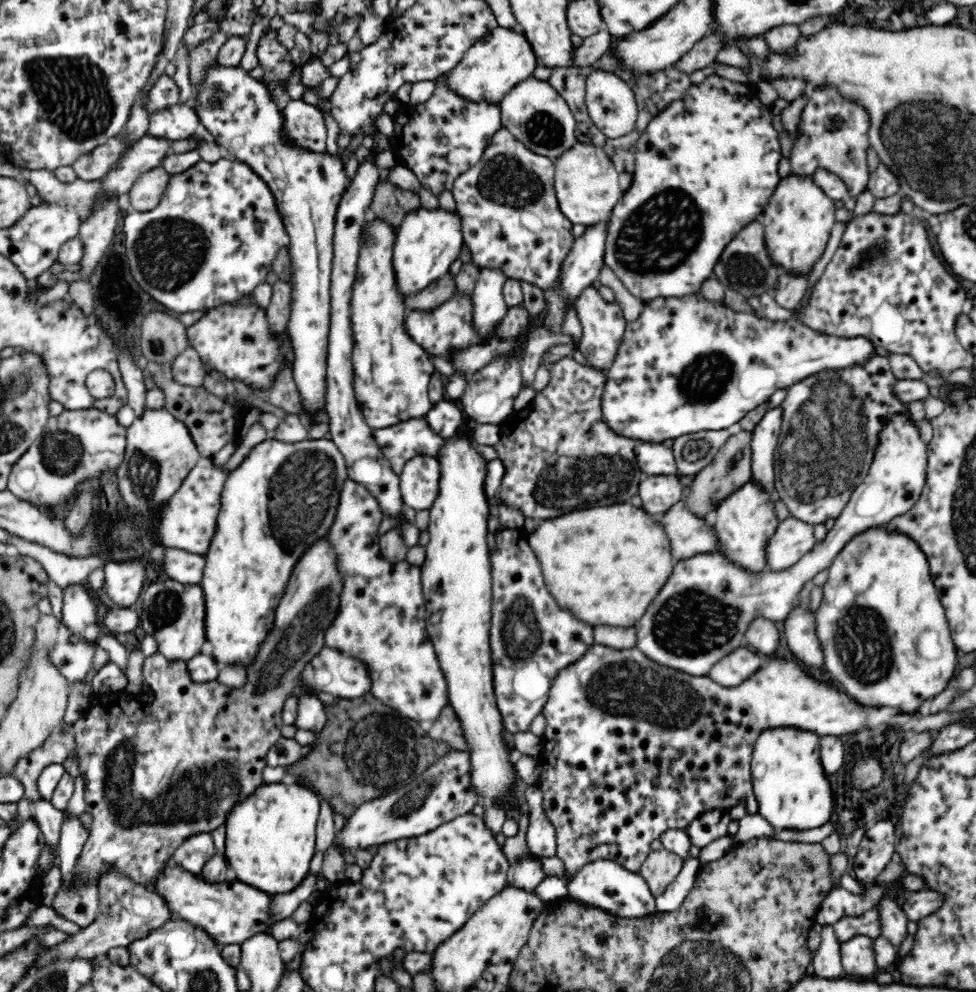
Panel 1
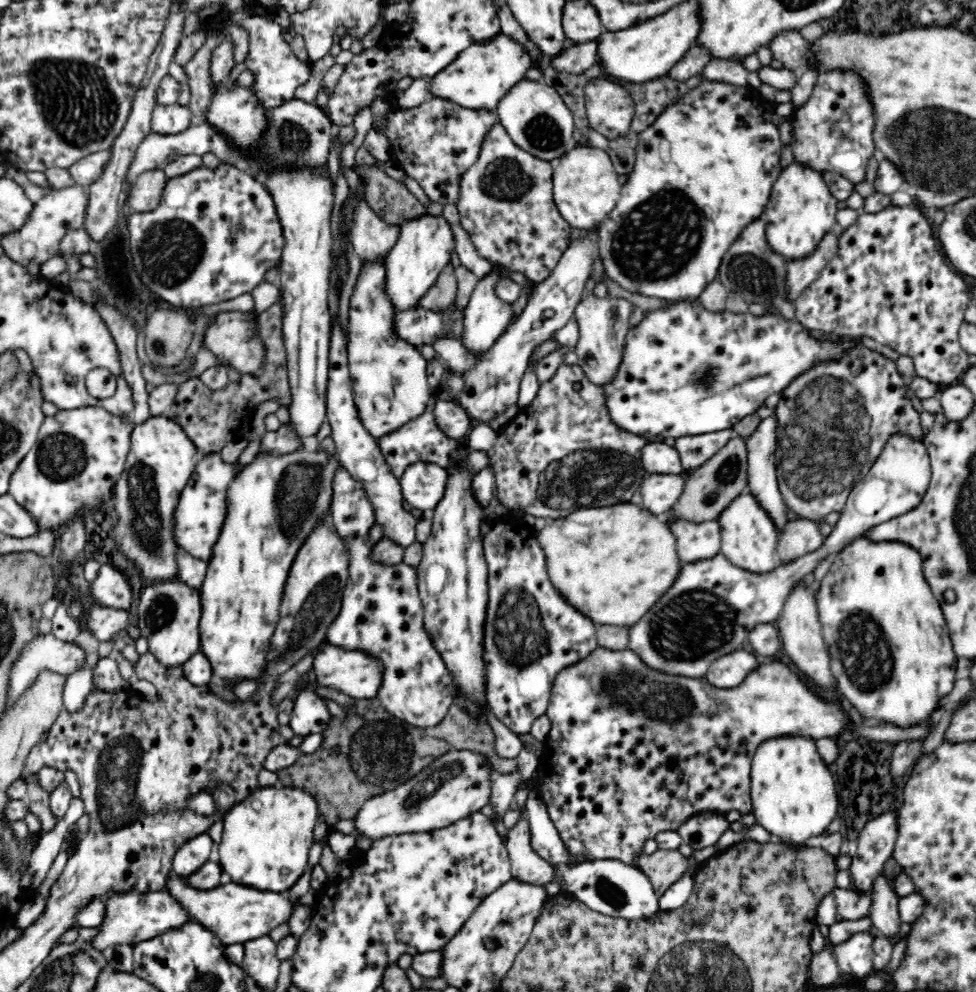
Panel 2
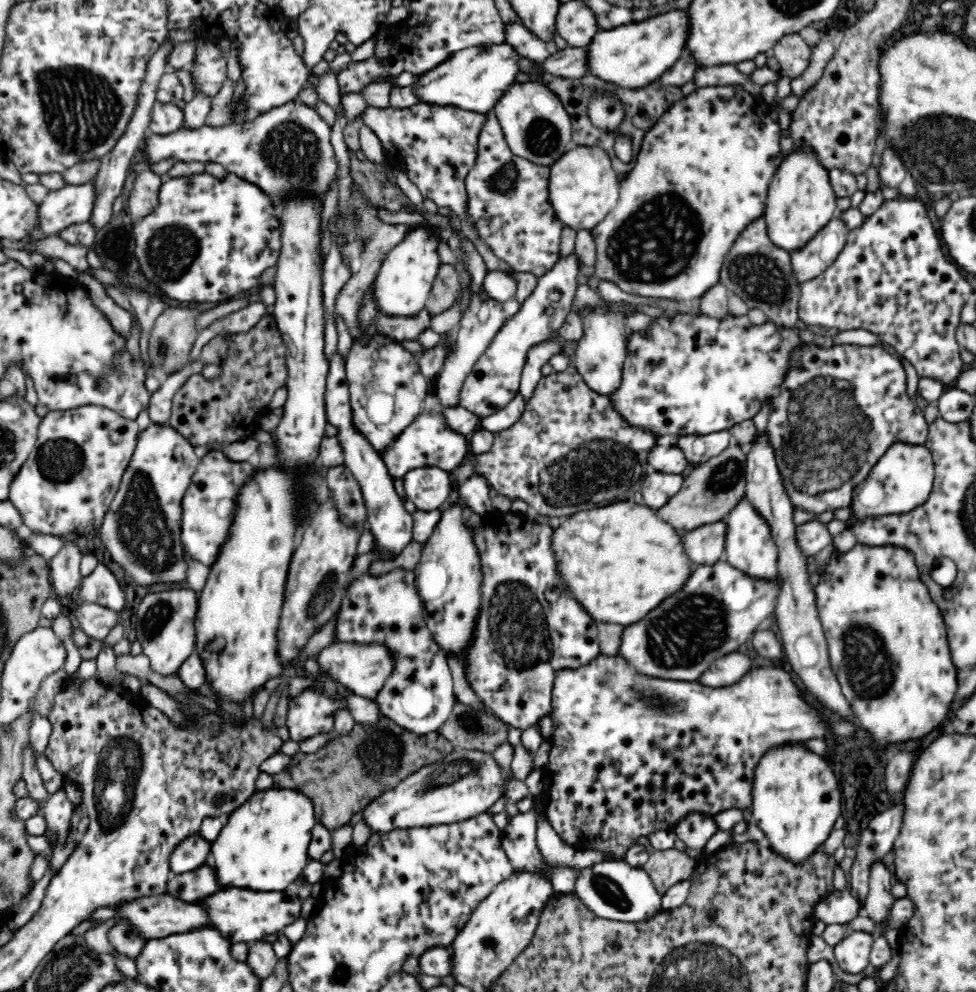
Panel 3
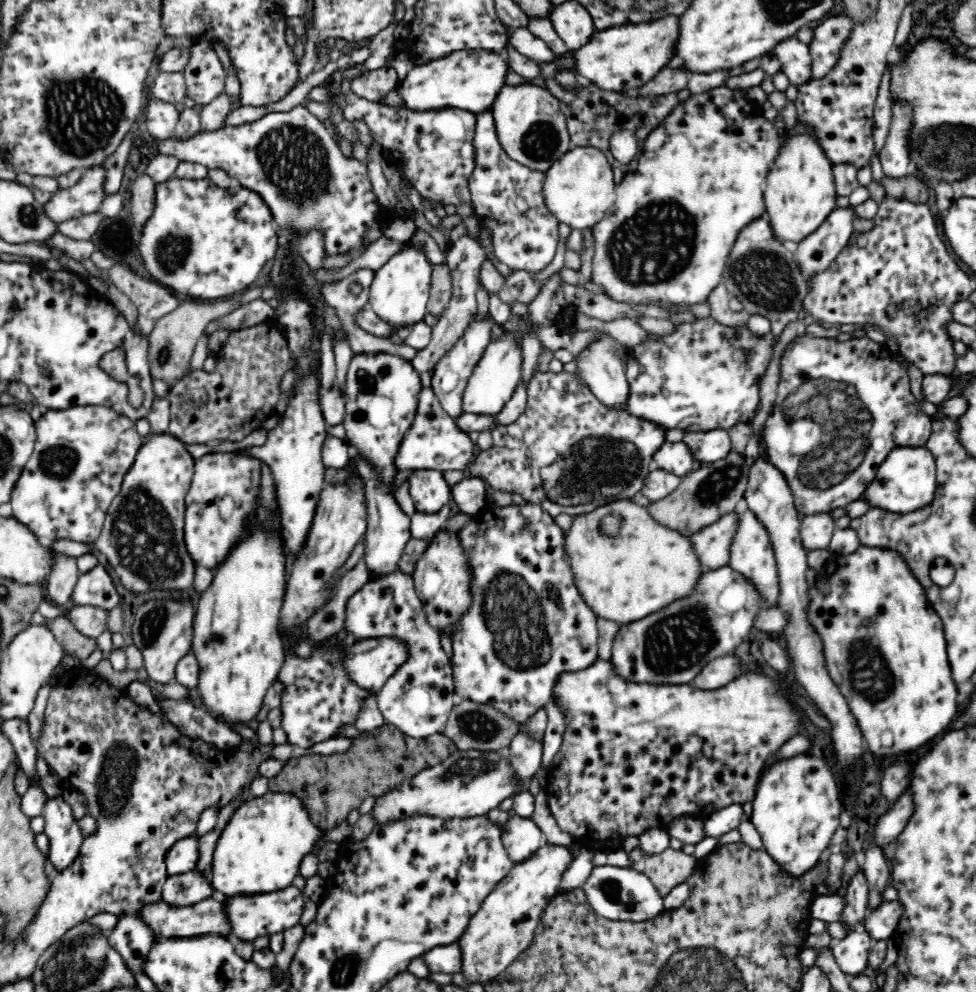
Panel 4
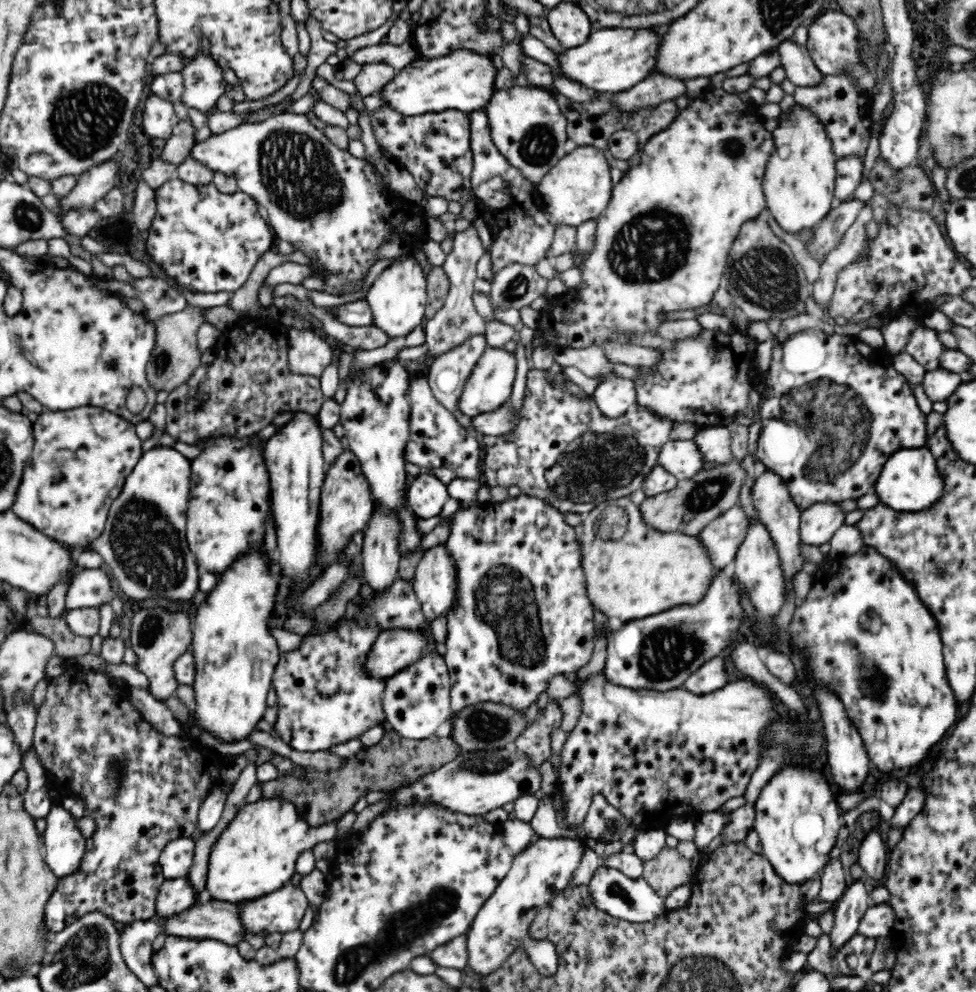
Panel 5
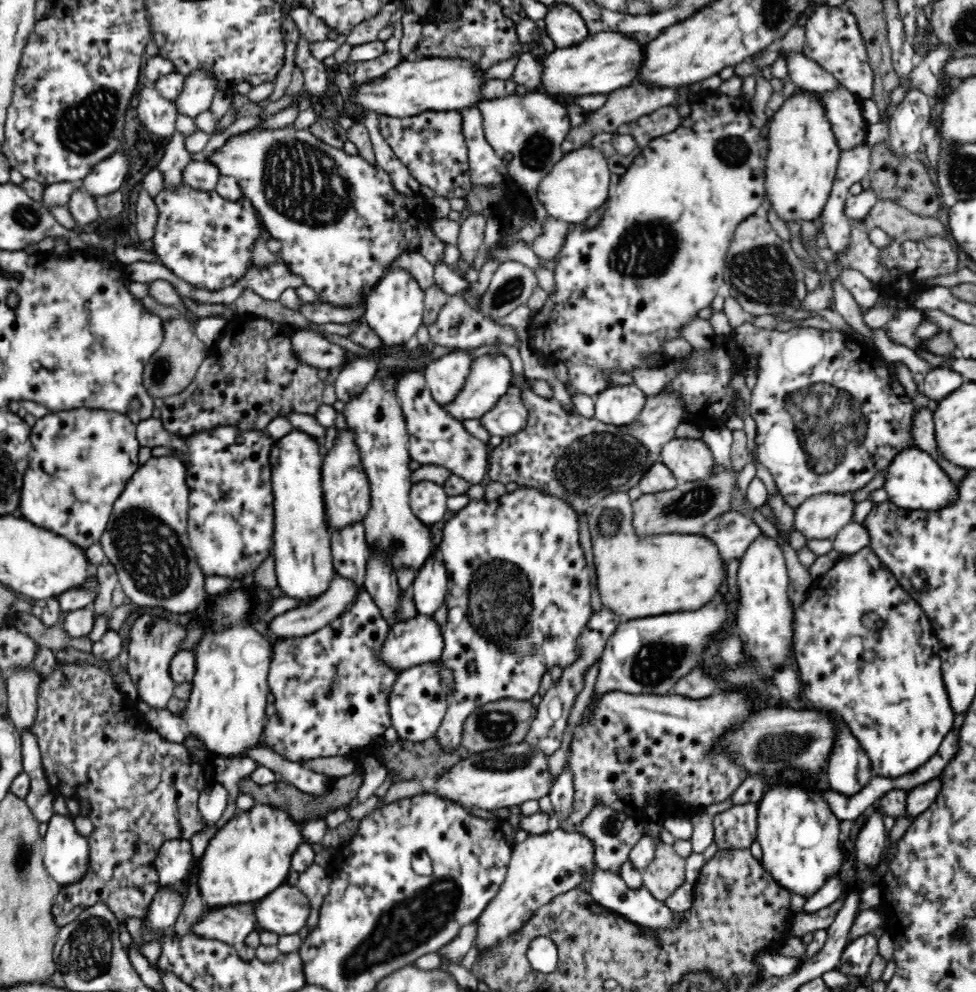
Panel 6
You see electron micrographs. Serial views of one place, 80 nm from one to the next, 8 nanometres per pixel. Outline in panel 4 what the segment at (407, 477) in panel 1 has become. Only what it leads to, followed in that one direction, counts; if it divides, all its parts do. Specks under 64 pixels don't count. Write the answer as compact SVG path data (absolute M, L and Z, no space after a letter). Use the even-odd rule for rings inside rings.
M415 470L409 478L409 493L416 511L434 514L450 502L451 486L442 471Z

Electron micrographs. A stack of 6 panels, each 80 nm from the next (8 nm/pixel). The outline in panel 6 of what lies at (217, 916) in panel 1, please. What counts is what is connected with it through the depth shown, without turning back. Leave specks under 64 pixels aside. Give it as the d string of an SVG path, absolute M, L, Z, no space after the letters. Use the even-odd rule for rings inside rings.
M284 884L257 902L257 926L277 935L296 934L306 926L311 910L309 898L298 887Z

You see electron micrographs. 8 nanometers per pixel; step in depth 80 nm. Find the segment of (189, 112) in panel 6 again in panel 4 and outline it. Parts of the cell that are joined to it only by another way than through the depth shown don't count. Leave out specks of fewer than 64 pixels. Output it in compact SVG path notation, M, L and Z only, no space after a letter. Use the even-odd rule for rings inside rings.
M200 42L193 44L187 66L183 71L186 96L191 98L198 106L208 106L218 96L225 92L227 73L214 48Z

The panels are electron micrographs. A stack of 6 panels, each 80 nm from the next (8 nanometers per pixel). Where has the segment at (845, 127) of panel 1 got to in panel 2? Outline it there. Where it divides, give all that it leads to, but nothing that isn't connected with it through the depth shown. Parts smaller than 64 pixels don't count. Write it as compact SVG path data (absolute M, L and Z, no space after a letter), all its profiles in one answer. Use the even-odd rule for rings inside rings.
M852 69L820 71L810 98L792 114L791 146L795 160L814 170L840 174L854 186L865 179L868 162L873 157L872 154L876 148L873 137L876 113L874 113L872 98L869 97L867 89L866 79L860 77L860 73L856 73L856 69L854 71Z

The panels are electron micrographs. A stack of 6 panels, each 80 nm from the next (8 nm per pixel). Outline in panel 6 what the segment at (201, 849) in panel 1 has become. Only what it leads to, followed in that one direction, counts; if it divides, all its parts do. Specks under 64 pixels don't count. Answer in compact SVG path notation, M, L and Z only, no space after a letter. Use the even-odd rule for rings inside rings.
M172 839L163 842L152 862L152 868L158 873L158 888L172 888L180 883L188 872L192 857L189 840Z

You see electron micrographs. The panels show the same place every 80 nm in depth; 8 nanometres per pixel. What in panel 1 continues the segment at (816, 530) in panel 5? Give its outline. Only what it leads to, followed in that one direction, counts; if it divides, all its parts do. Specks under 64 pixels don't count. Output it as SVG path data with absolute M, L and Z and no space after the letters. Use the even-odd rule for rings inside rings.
M789 517L779 522L776 534L766 548L768 569L790 569L798 560L809 554L818 544L813 524Z

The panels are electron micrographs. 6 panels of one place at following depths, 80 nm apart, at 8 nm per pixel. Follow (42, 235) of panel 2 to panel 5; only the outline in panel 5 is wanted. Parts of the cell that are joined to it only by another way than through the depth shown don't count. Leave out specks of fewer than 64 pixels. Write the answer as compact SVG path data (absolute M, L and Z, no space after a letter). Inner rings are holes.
M114 157L99 165L94 165L88 172L77 178L74 190L67 197L59 200L61 208L67 213L70 208L93 208L96 200L104 198L110 190L118 188L120 165Z

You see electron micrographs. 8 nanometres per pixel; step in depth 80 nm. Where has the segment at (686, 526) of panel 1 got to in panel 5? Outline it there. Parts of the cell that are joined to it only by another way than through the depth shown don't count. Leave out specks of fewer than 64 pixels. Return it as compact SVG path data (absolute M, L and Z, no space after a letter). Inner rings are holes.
M737 504L712 520L697 536L708 549L716 570L723 569L736 560L736 554L748 538L750 520Z

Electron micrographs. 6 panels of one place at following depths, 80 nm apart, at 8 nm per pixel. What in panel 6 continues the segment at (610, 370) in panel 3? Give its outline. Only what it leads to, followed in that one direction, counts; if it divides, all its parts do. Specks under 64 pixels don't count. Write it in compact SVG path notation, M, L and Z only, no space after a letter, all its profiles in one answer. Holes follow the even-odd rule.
M612 385L595 396L595 417L607 425L629 425L641 413L647 398L636 385Z

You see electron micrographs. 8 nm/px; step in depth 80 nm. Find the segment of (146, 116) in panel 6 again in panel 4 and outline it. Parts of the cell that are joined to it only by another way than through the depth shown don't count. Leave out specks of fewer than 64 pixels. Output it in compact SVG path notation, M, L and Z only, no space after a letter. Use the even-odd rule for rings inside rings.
M154 97L147 103L145 124L150 134L158 140L172 139L178 120L179 113L175 104Z

